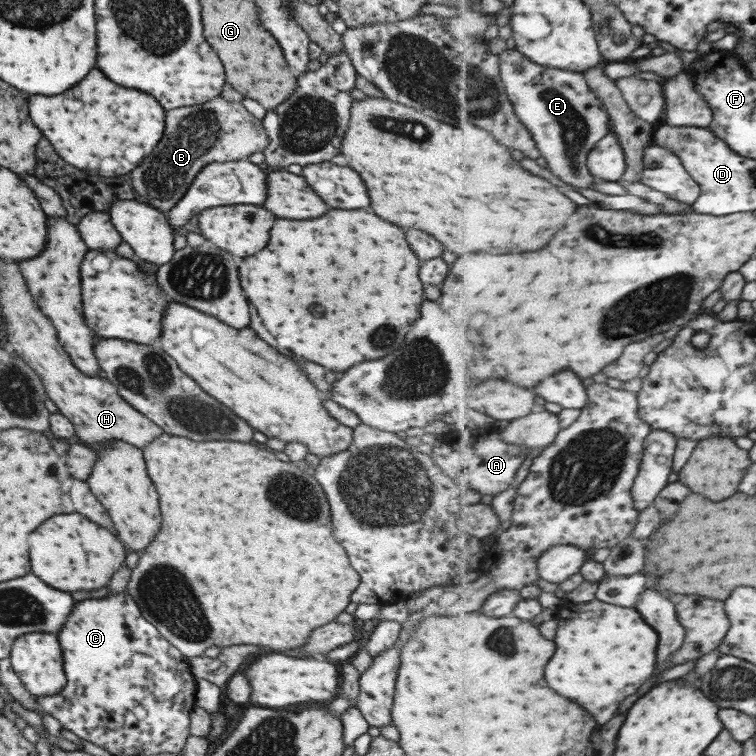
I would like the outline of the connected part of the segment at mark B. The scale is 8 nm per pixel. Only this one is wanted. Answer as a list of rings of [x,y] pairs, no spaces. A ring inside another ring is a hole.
[[[218,95],[204,104],[175,108],[165,112],[166,132],[164,132],[164,138],[154,148],[154,152],[134,172],[130,172],[132,188],[144,198],[144,202],[152,204],[154,208],[162,210],[162,212],[169,211],[184,196],[184,192],[192,184],[194,176],[207,164],[248,159],[248,156],[254,152],[263,152],[270,142],[263,122],[259,118],[248,112],[242,103],[228,101],[222,95]]]

